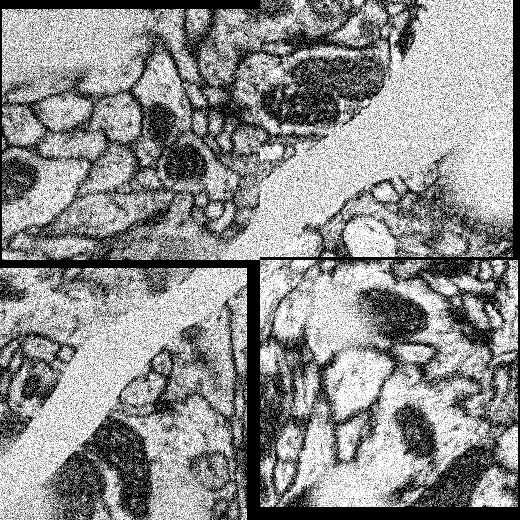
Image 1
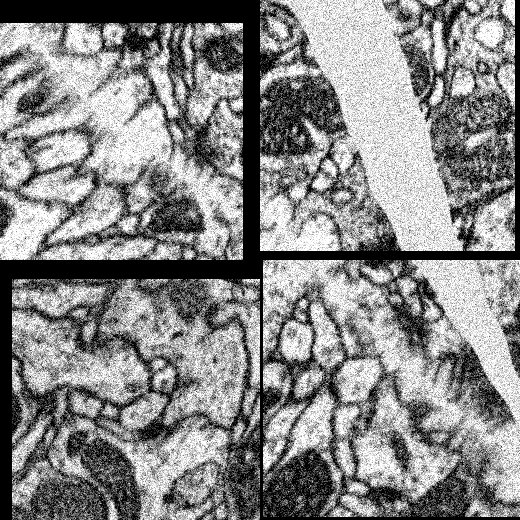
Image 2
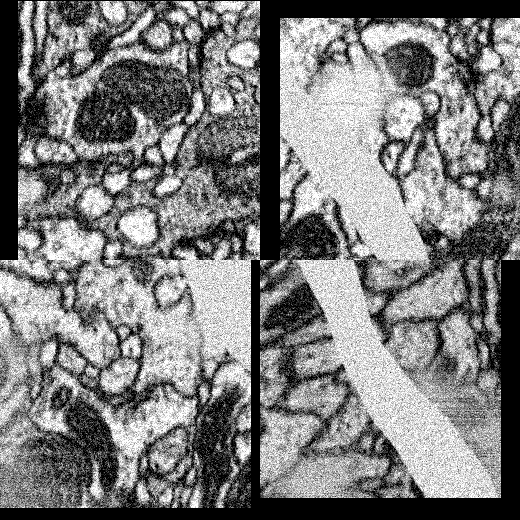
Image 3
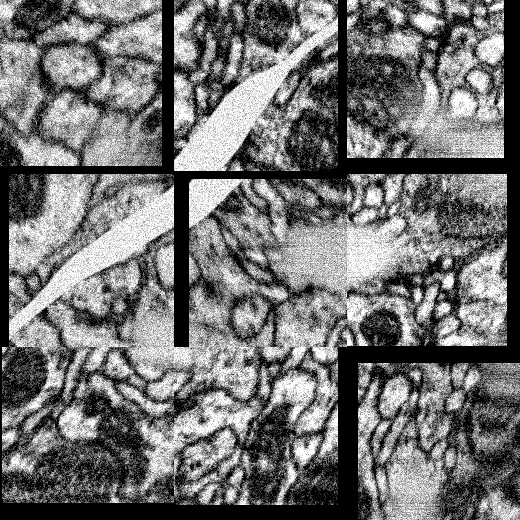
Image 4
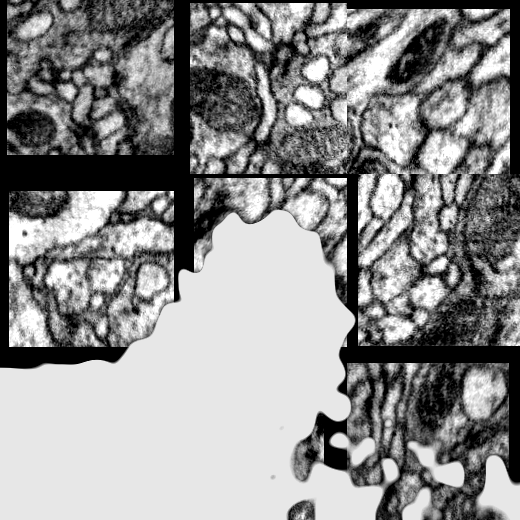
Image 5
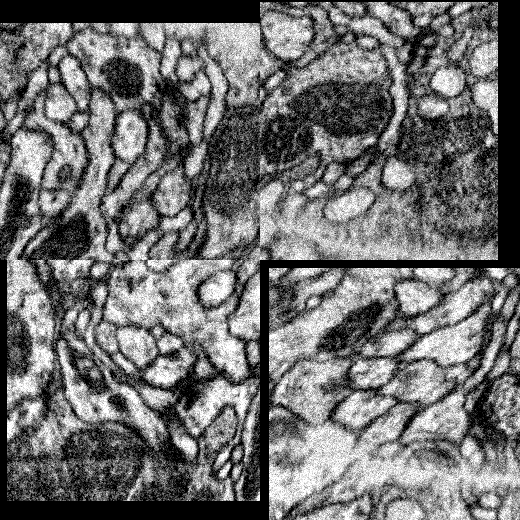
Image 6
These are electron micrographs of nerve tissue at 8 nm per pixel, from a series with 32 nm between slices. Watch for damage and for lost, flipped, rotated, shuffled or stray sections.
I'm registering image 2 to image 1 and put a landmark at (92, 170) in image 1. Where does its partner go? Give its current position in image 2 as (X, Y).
(62, 218)

